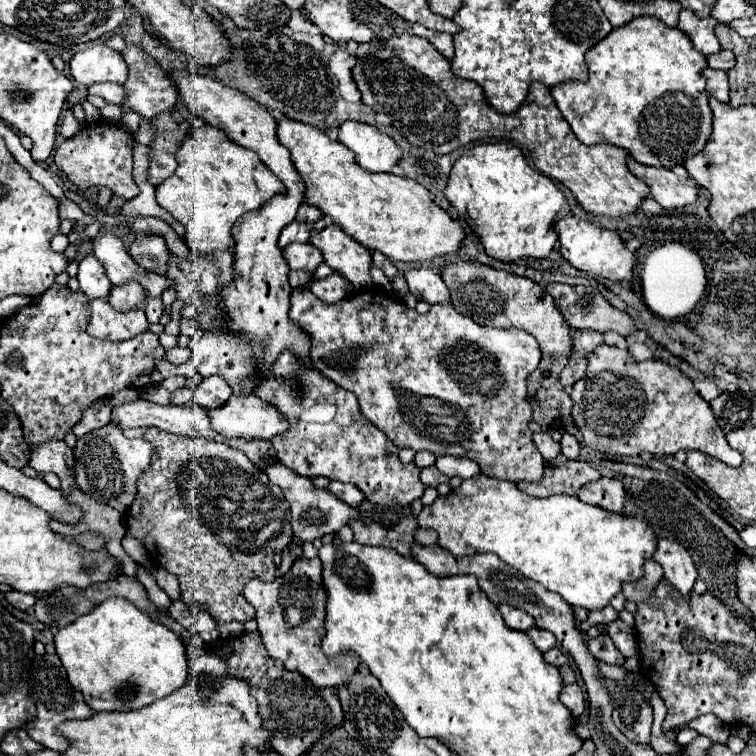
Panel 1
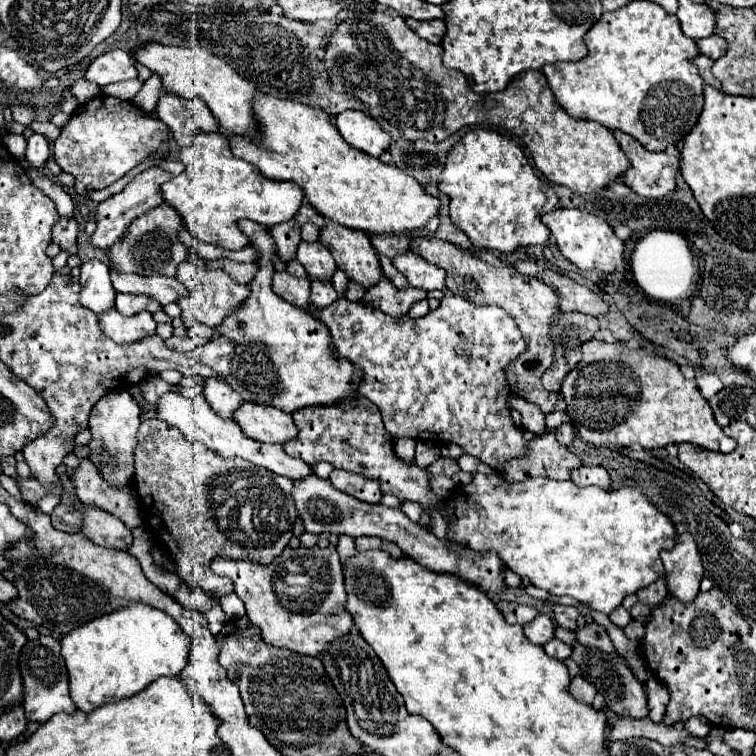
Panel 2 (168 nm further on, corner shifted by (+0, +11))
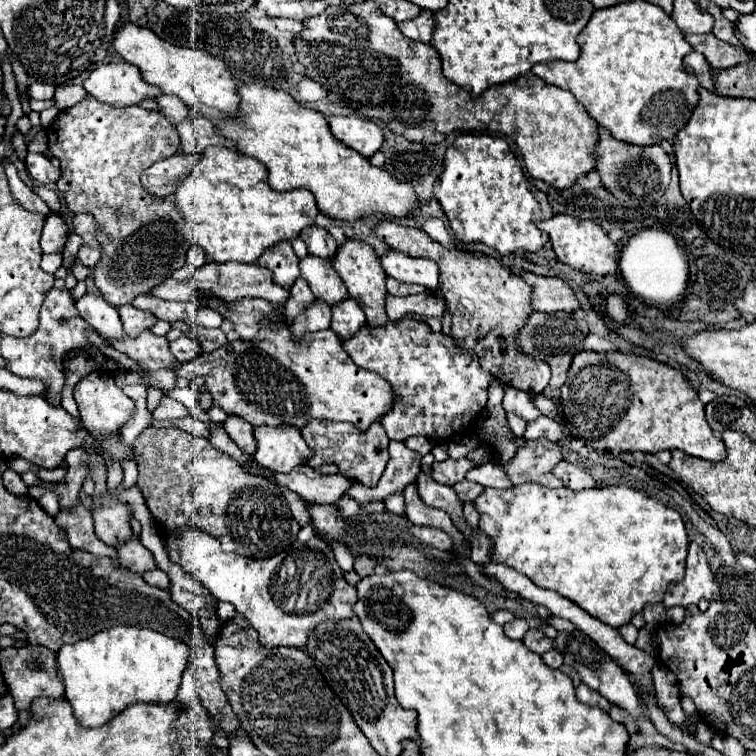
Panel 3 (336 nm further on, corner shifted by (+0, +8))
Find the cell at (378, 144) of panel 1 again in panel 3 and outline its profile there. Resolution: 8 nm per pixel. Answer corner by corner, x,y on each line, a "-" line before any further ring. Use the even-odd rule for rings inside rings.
331,116
327,122
333,136
345,146
357,150
361,156
373,156
383,144
381,128
371,120
357,116

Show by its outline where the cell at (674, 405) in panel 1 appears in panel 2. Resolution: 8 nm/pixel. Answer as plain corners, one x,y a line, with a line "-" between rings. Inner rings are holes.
591,339
587,343
583,343
581,347
583,351
583,359
577,363
577,367
563,379
563,385
561,385
561,393
565,397
565,403
567,403
567,415
571,417
571,423
573,427
579,431
579,437
591,445
597,445
597,447
615,447
615,445
621,445
621,447
629,447
629,445
635,445
639,443
643,449
657,449
657,447
665,447
669,443
695,443
699,447
705,447
705,449
711,449
711,451
721,451
721,453
731,453
737,449
737,443
735,439
727,437
723,433
723,429
717,425
717,421
713,419
713,411
707,403
707,399
699,393
699,387
695,385
695,379
687,379
681,371
679,371
679,365
667,361
667,359
659,359
655,354
646,352
644,349
629,349
627,345
615,341
615,343
607,343
607,341
597,341
597,339

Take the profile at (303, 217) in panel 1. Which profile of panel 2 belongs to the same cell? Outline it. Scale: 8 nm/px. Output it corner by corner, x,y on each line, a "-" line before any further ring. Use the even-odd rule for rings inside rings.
307,201
299,207
299,213
295,213
293,219
299,221
301,225
303,225
303,223
315,223
317,227
323,227
323,223
325,223
325,217
323,217
321,213
317,213

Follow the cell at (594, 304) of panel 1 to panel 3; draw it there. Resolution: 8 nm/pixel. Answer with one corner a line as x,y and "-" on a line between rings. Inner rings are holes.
521,270
519,276
531,286
531,306
537,312
573,312
579,308
579,302
573,290
559,278
537,276

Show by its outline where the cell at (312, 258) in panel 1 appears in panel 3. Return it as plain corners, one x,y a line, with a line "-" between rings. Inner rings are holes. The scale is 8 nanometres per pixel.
305,256
299,262
299,268
301,268
301,278
307,280
317,300
323,300
329,306
335,306
349,298
349,292
343,280
339,278
339,274
335,272
329,260
317,258
317,256

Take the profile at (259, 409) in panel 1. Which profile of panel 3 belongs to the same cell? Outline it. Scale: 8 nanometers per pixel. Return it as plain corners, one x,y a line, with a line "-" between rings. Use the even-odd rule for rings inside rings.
291,426
255,428
255,440
259,444
255,452
257,464
273,472
287,474
313,456
313,450
305,444
301,432

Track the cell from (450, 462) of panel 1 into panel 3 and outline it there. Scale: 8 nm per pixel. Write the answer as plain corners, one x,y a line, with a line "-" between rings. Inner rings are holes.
487,462
483,466
477,466
477,468
469,470
467,480
477,482
485,488
511,488
513,486
509,476
505,474
503,464
499,464
499,462

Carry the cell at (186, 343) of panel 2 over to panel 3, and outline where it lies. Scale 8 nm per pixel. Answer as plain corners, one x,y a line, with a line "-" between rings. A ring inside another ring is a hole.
181,336
181,338
177,338
175,342
171,342
169,348
171,348
171,354
173,354
179,362
183,362
183,364
195,360
195,358
201,354
201,346
199,346
195,340
187,338
187,336

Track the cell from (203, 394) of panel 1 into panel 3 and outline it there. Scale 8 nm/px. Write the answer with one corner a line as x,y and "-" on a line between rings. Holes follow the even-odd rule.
229,416
229,420
225,422
225,432
229,434
229,438
245,452
245,454
255,454
255,436
253,436
253,428
251,424
247,424
245,420
241,420
239,416

